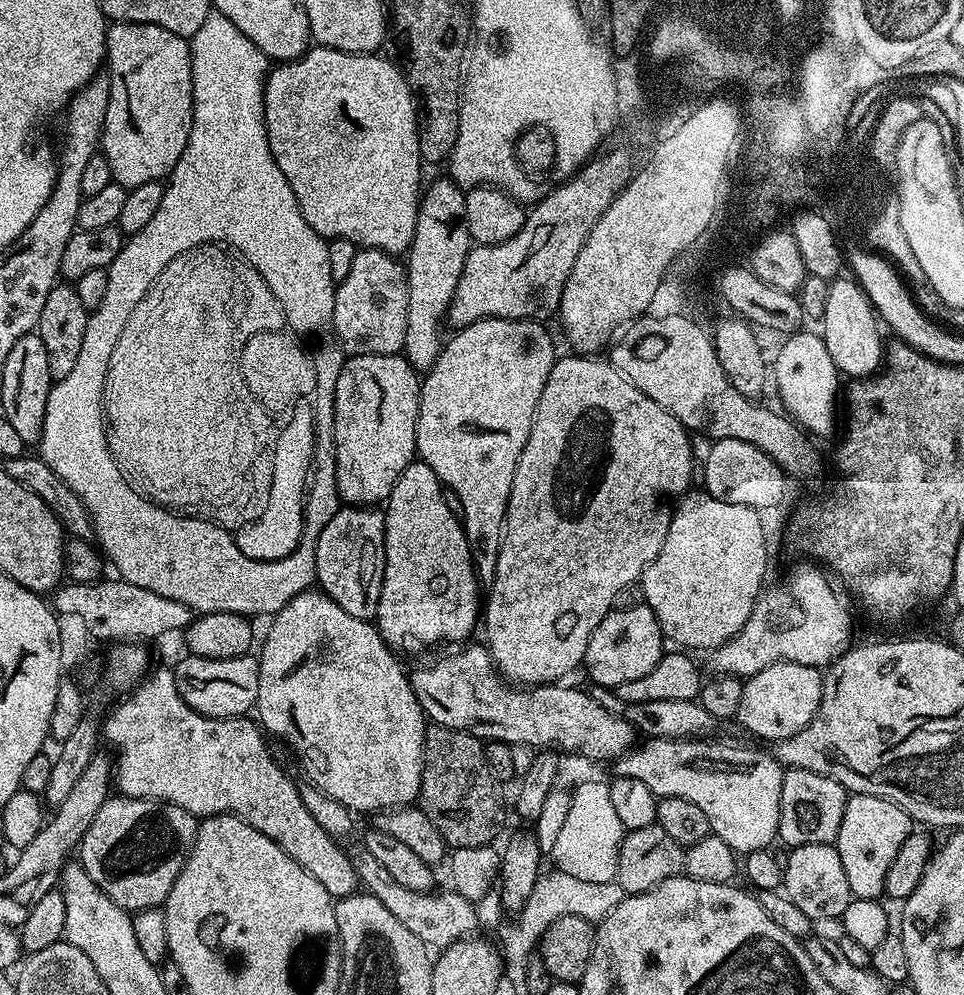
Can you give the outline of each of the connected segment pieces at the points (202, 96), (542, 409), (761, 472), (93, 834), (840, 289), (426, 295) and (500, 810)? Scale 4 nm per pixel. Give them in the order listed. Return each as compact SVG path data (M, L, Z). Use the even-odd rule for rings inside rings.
M215 10L208 13L206 22L202 22L200 29L190 38L190 47L192 129L190 138L186 142L186 150L182 150L178 166L174 166L172 175L167 177L162 206L158 206L158 214L154 214L146 230L138 230L138 234L125 239L124 249L107 267L106 295L102 298L102 306L91 309L86 322L86 338L82 338L82 351L78 354L78 362L74 365L74 370L70 370L66 378L55 381L50 390L38 455L46 462L46 466L50 466L50 470L54 470L54 474L58 474L58 478L62 478L62 482L66 482L66 486L70 486L70 490L74 490L74 494L78 494L78 498L86 506L92 519L95 541L110 561L111 567L113 564L120 571L117 572L119 579L134 586L142 586L142 590L154 590L154 594L162 594L162 598L174 598L174 602L182 602L182 606L191 608L196 614L233 612L249 618L257 618L256 616L268 618L278 610L282 610L282 606L286 606L290 598L309 591L317 583L316 543L326 522L330 522L330 518L334 518L334 514L338 514L342 507L334 446L334 390L338 386L338 374L342 374L346 353L332 331L336 284L330 278L330 254L325 237L316 233L310 222L306 222L298 206L298 198L294 198L294 190L290 190L290 182L286 182L286 174L278 170L278 162L270 150L264 121L264 81L267 80L270 71L268 55L258 50L258 46L254 46L254 42L250 42L250 38L242 34L242 30L234 26L234 22L230 22L230 18ZM216 244L229 244L230 247L237 248L244 255L245 261L232 252L223 252ZM284 316L288 319L287 327L297 337L305 341L312 340L310 353L316 375L314 420L299 419L298 422L290 422L288 432L284 432L284 444L280 444L280 448L277 448L280 460L273 460L273 464L280 464L280 468L284 468L284 476L276 480L276 473L272 472L268 482L276 484L276 508L268 512L268 520L264 520L260 528L244 528L244 540L240 540L240 536L233 539L229 530L238 527L240 522L244 521L244 516L250 515L248 492L252 492L252 488L248 488L248 464L252 464L252 452L256 452L256 444L260 444L260 436L264 434L267 435L268 445L274 444L272 428L268 428L270 412L247 388L246 379L240 369L242 352L250 338L259 332L281 331L285 327ZM315 424L316 449L312 436ZM311 462L312 481L308 484L308 501L304 504L304 490ZM210 515L225 529L211 524ZM288 536L292 536L292 540L300 540L298 546L292 544L295 549L293 551L288 548Z
M571 354L571 355L572 355L572 356L564 356L564 355L561 355L561 356L560 356L560 357L559 357L559 359L557 359L557 361L556 361L556 363L555 363L555 364L553 364L553 366L552 366L552 369L551 369L551 370L550 370L550 374L549 374L549 375L548 375L548 377L547 377L547 378L546 378L546 386L545 386L545 387L544 387L544 389L543 389L543 390L542 390L542 394L541 394L541 395L540 395L540 397L539 397L539 398L538 398L538 406L537 406L537 407L536 407L536 413L535 413L535 414L534 414L534 418L533 418L533 419L532 419L532 429L531 429L531 430L530 430L530 434L529 434L529 435L528 435L528 441L527 441L527 442L526 442L526 446L525 446L525 447L524 447L524 449L523 449L523 450L522 450L522 454L521 454L521 455L520 455L520 457L519 457L519 458L518 458L518 466L517 466L517 467L516 467L516 469L515 469L515 470L514 470L514 482L513 482L513 483L512 483L512 489L511 489L511 490L510 490L510 498L509 498L509 499L508 499L508 516L507 516L507 517L506 517L506 518L505 518L505 520L504 520L504 541L503 541L503 542L502 542L502 546L501 546L501 547L500 547L500 553L499 553L499 554L498 554L498 570L494 570L494 582L493 582L493 583L492 583L492 585L490 585L490 587L489 587L489 588L488 588L488 589L487 589L487 592L486 592L486 603L485 603L485 604L484 604L484 605L483 605L483 608L482 608L482 628L485 628L485 630L486 630L486 631L488 631L488 640L487 640L487 639L486 639L486 647L487 647L487 650L488 650L488 652L489 652L489 653L490 653L490 655L491 655L491 656L492 656L492 661L494 661L494 662L495 662L495 663L496 663L496 667L497 667L497 669L498 669L498 671L499 671L499 673L500 673L500 675L501 675L501 676L503 676L503 677L505 677L505 678L507 678L507 679L508 679L508 680L509 680L509 681L511 681L511 683L512 683L512 684L513 684L513 685L516 685L516 686L535 686L535 685L537 685L537 684L555 684L555 683L557 683L557 682L560 682L560 681L563 681L563 680L564 680L564 679L562 679L562 678L563 678L563 676L568 676L568 675L570 675L570 674L571 674L571 672L572 672L572 671L574 671L574 670L575 670L575 668L576 668L576 667L577 667L577 668L578 668L578 669L579 669L579 668L580 668L580 667L581 667L581 665L583 665L583 662L584 662L584 655L585 655L585 654L586 654L586 646L587 646L587 645L588 645L588 643L589 643L589 642L590 642L590 634L594 634L594 630L595 630L595 629L596 629L596 627L597 627L597 626L598 626L598 622L602 622L602 618L606 618L606 614L607 614L607 613L608 613L608 612L610 612L610 611L613 611L613 609L614 609L614 598L615 598L615 596L616 596L616 595L617 595L617 594L619 594L619 592L620 592L620 591L622 591L622 589L623 589L623 588L625 588L625 586L630 586L630 585L631 585L631 584L634 584L634 583L637 583L637 581L639 581L639 579L640 579L640 576L641 576L641 574L643 574L643 573L644 573L644 571L645 571L645 570L646 570L646 566L650 566L650 562L654 562L654 558L658 558L658 550L662 550L662 542L666 542L666 530L670 530L670 518L671 518L671 517L672 517L672 509L673 509L673 507L674 507L674 502L675 502L675 501L677 501L677 500L679 500L679 499L680 499L680 497L681 497L681 496L683 496L683 495L684 495L684 493L685 493L685 492L687 492L687 491L689 491L689 488L690 488L690 485L691 485L691 484L688 484L688 483L690 483L690 482L691 482L691 480L692 480L692 440L693 440L693 437L692 437L692 436L691 436L691 435L690 435L690 433L689 433L689 431L688 431L688 429L687 429L687 428L685 428L685 426L684 426L684 424L683 424L683 423L682 423L682 422L678 422L678 418L674 418L674 414L670 414L670 413L669 413L669 412L667 412L667 411L666 411L666 410L665 410L665 408L663 408L663 407L662 407L662 406L658 406L658 402L654 402L654 398L650 398L650 397L649 397L649 396L647 396L647 395L646 395L646 394L642 394L642 390L638 390L638 386L634 386L634 385L633 385L633 384L632 384L632 383L631 383L631 382L629 382L629 380L627 380L627 378L625 378L625 376L624 376L624 375L622 375L622 374L621 374L621 373L620 373L620 372L619 372L619 370L617 370L617 368L616 368L616 367L615 367L615 366L614 366L614 365L613 365L613 364L612 364L612 363L610 363L610 362L609 362L609 361L608 361L608 360L607 360L607 359L604 359L604 360L596 360L596 359L600 359L600 358L593 358L593 357L592 357L592 356L591 356L591 355L588 355L588 354Z
M726 438L715 441L711 447L704 460L703 487L714 498L757 510L772 508L783 498L786 474L758 446L750 446L750 442L738 438Z
M119 794L113 795L101 806L98 814L94 814L94 822L90 822L90 830L80 840L78 849L79 863L83 864L86 874L94 878L94 882L118 906L122 906L130 914L146 912L150 908L160 908L192 850L196 841L198 827L197 817L191 816L173 804L159 804L146 798L130 798Z
M837 278L827 285L822 305L822 335L826 350L830 350L830 358L834 358L834 366L845 377L863 378L873 375L881 367L886 344L880 341L881 325L863 288L855 279L844 279Z
M450 178L443 179L436 180L429 188L427 185L423 189L418 210L418 226L414 226L414 238L406 253L408 305L406 306L406 338L403 355L417 370L432 368L436 359L440 357L440 349L446 340L443 328L446 328L448 307L452 305L458 278L462 278L462 266L466 266L466 258L474 247L470 226L466 226L465 189L455 184Z
M440 724L425 727L418 807L433 822L447 847L483 848L494 842L506 816L501 788L501 781L494 778L486 762L484 744L479 737Z

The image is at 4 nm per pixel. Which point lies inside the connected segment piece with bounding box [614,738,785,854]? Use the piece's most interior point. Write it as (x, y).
(739, 789)

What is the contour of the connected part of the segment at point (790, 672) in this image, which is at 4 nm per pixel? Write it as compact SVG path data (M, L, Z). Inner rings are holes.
M782 661L766 666L758 674L744 680L742 703L734 717L748 732L761 736L767 742L785 740L798 734L814 718L820 705L824 677L821 669L804 666L798 662Z

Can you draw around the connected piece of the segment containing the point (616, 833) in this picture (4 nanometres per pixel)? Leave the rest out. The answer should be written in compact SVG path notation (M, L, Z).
M584 780L571 791L572 802L570 814L566 814L566 823L558 833L558 842L554 842L554 850L550 853L551 859L556 859L555 867L568 875L574 875L585 882L610 883L616 879L618 858L620 857L620 843L624 841L626 830L622 822L618 822L618 813L610 803L610 790L605 781Z

